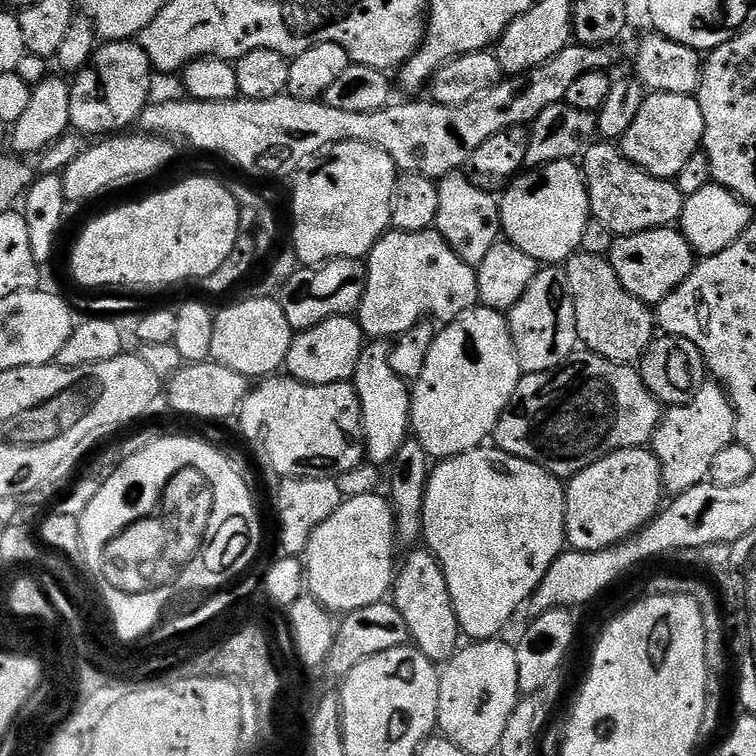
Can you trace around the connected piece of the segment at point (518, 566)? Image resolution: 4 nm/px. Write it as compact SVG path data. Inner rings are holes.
M481 446L470 450L466 454L450 460L441 460L429 471L428 485L424 495L424 531L423 543L427 551L433 552L440 560L442 570L446 574L446 586L450 590L452 605L460 623L461 633L469 641L491 640L499 637L500 632L512 620L512 615L519 608L523 609L532 599L532 591L540 585L546 570L560 557L566 548L566 484L561 477L550 474L542 466L530 462L526 458L518 458L514 454L506 454L495 446Z

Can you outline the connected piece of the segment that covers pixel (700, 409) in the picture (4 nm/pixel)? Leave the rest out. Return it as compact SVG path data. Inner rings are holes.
M705 382L694 394L694 398L685 404L669 407L660 417L660 425L650 441L650 451L656 455L660 469L664 475L664 487L669 493L679 494L694 486L705 483L710 474L710 466L714 466L714 458L726 446L736 439L736 411L728 393L715 382Z

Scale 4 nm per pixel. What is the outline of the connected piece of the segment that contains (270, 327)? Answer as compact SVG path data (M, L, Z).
M251 299L215 313L214 339L210 341L211 359L243 376L267 378L287 365L294 329L290 322L286 322L279 299Z

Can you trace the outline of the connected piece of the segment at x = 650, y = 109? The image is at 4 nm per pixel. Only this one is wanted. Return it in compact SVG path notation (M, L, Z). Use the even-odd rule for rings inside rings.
M652 92L645 95L642 106L630 122L630 130L618 141L618 147L631 164L663 180L675 181L678 170L690 162L695 152L701 151L704 142L702 106L695 95Z

